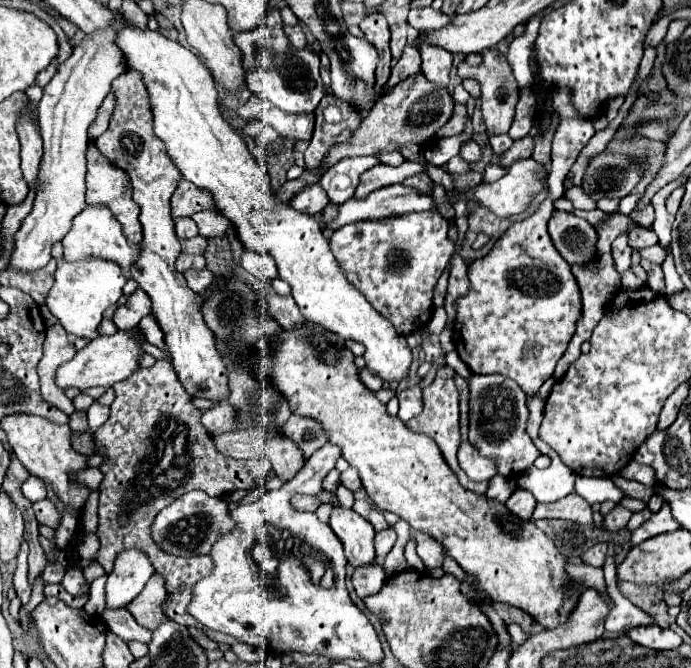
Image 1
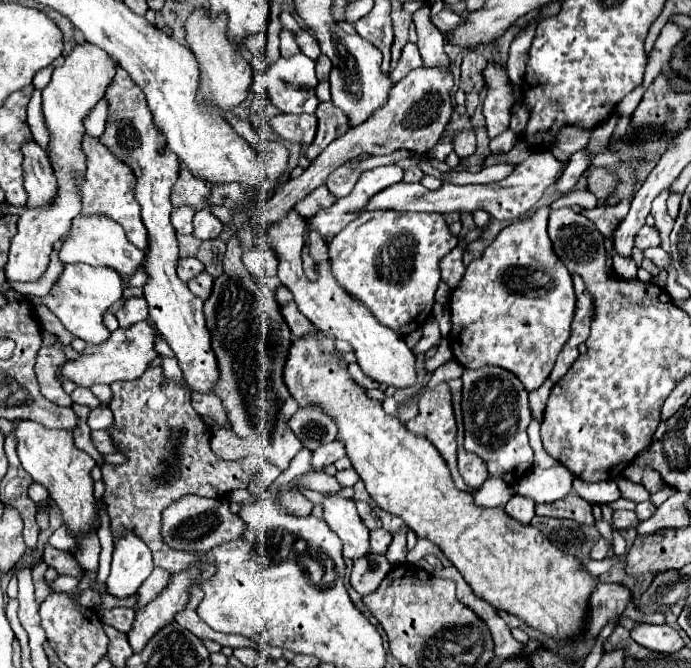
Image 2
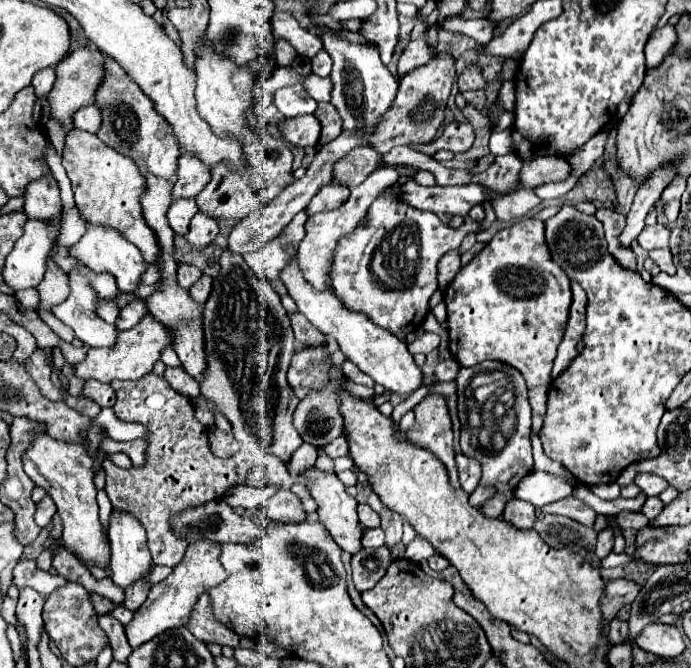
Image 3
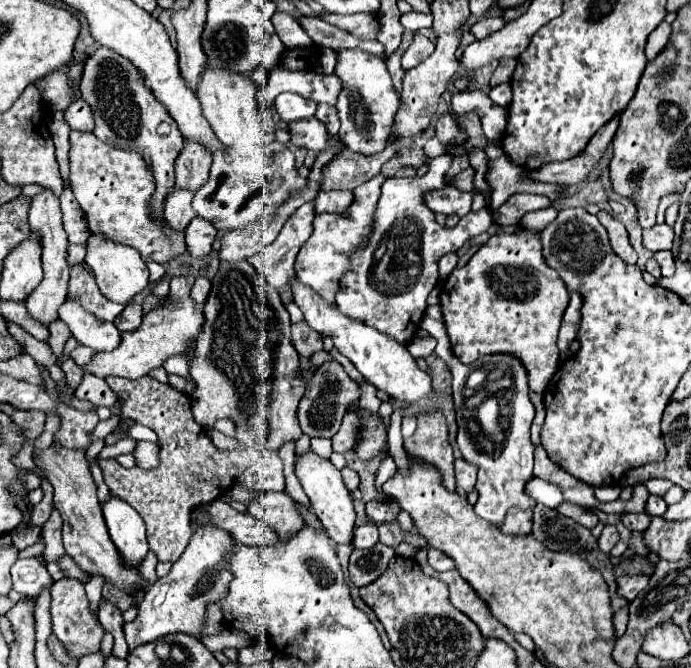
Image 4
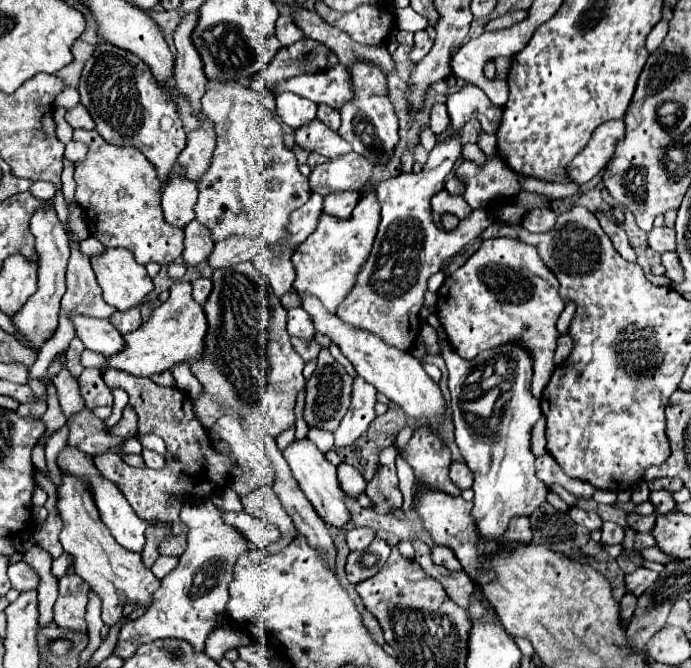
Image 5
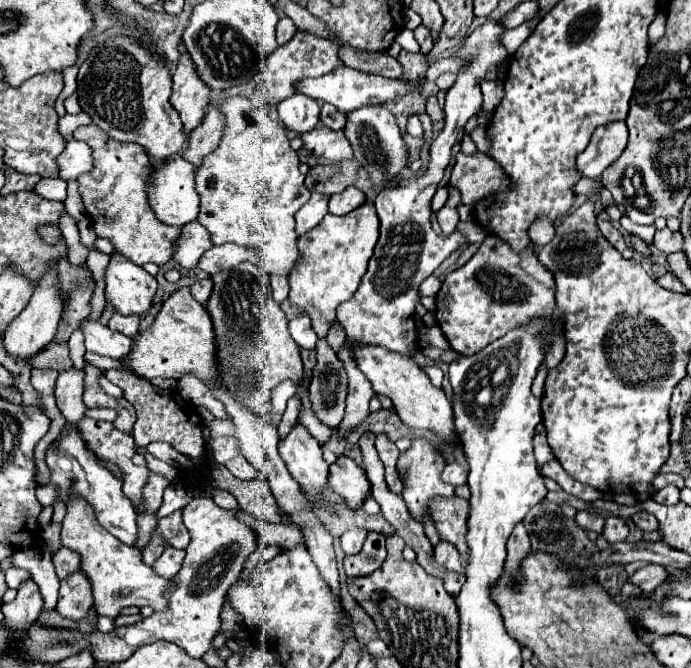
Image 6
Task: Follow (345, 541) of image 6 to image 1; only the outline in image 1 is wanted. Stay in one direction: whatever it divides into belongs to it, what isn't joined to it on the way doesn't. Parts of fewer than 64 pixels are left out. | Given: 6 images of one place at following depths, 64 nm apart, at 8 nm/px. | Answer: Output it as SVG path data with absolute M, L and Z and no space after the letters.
M392 528L388 530L382 530L382 532L376 532L376 538L374 538L374 544L376 544L376 552L378 552L378 560L384 560L384 556L392 550L392 546L396 544L396 532Z

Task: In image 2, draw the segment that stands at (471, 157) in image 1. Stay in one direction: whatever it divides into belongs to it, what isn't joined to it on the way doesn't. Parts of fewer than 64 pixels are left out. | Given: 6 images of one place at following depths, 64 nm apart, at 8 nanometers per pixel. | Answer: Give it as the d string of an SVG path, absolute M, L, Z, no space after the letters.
M458 132L454 136L454 152L460 158L468 158L476 152L476 142L474 142L474 132Z

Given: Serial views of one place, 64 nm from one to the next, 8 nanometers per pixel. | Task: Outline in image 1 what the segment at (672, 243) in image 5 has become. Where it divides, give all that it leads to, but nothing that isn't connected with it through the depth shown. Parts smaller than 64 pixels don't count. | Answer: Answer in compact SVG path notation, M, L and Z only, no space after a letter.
M634 228L630 230L630 236L628 236L628 244L634 248L634 250L642 250L646 246L654 246L658 242L658 236L654 234L654 230L650 228Z

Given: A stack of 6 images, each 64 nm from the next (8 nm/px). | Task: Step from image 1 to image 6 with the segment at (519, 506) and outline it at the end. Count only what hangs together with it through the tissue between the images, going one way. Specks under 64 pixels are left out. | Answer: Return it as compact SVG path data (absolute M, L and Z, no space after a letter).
M518 522L514 526L514 532L510 534L510 538L506 542L506 550L508 550L506 572L516 576L520 562L526 558L526 554L530 554L530 536L528 536L528 530L524 528L522 522Z

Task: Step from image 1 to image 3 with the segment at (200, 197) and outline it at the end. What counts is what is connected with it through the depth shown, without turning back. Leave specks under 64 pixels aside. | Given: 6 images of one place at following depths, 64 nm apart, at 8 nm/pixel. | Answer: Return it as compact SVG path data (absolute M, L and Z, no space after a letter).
M180 156L178 160L178 182L172 190L172 198L196 198L198 192L210 182L210 172L194 160L194 156Z

